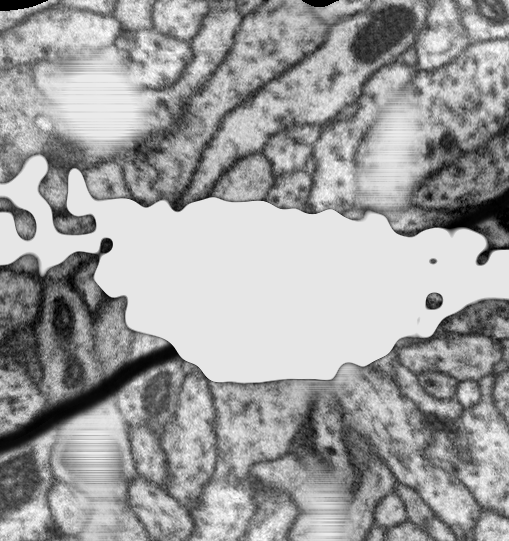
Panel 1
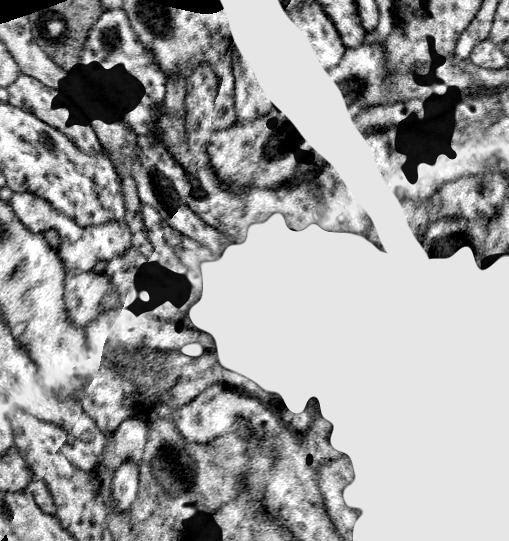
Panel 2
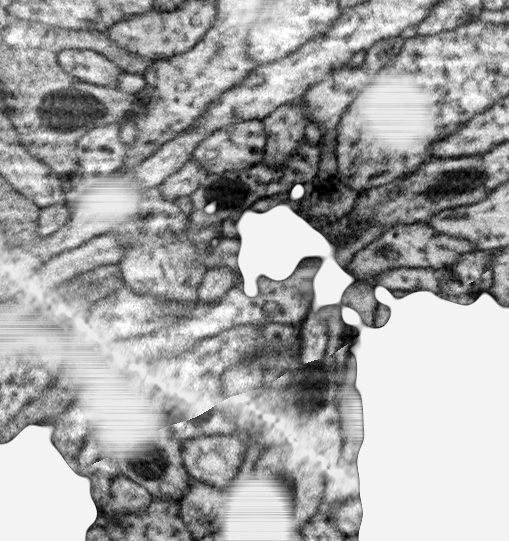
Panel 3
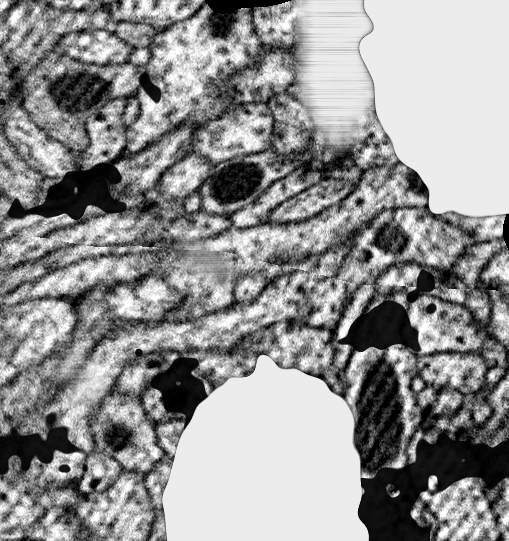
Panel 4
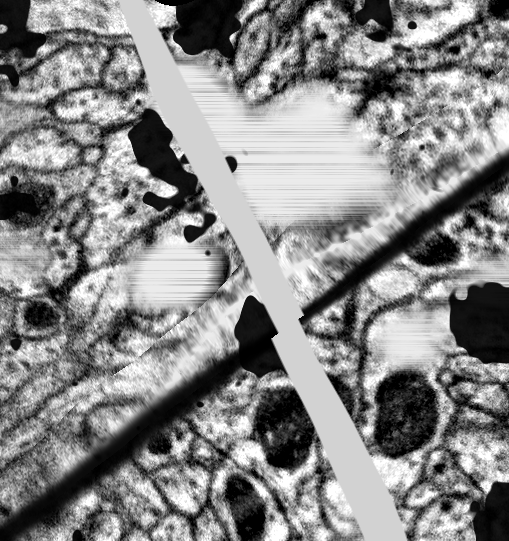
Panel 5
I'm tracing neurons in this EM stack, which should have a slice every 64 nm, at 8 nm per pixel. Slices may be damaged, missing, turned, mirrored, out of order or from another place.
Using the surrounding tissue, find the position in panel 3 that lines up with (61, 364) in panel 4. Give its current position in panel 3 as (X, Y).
(54, 406)

